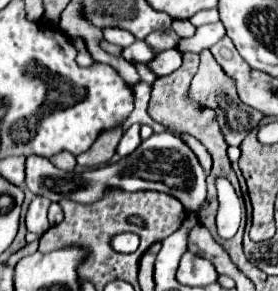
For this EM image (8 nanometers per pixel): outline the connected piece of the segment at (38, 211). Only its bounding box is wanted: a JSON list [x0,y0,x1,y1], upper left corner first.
[25,197,51,235]

